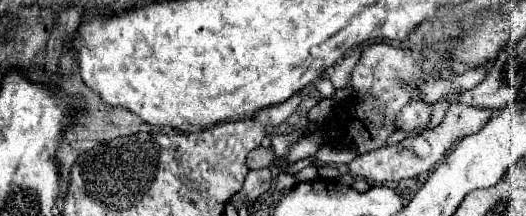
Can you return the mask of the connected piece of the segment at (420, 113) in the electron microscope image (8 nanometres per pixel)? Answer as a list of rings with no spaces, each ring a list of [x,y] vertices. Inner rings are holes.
[[[410,102],[396,118],[396,124],[400,130],[414,130],[418,126],[424,126],[430,122],[432,106],[426,102]]]

